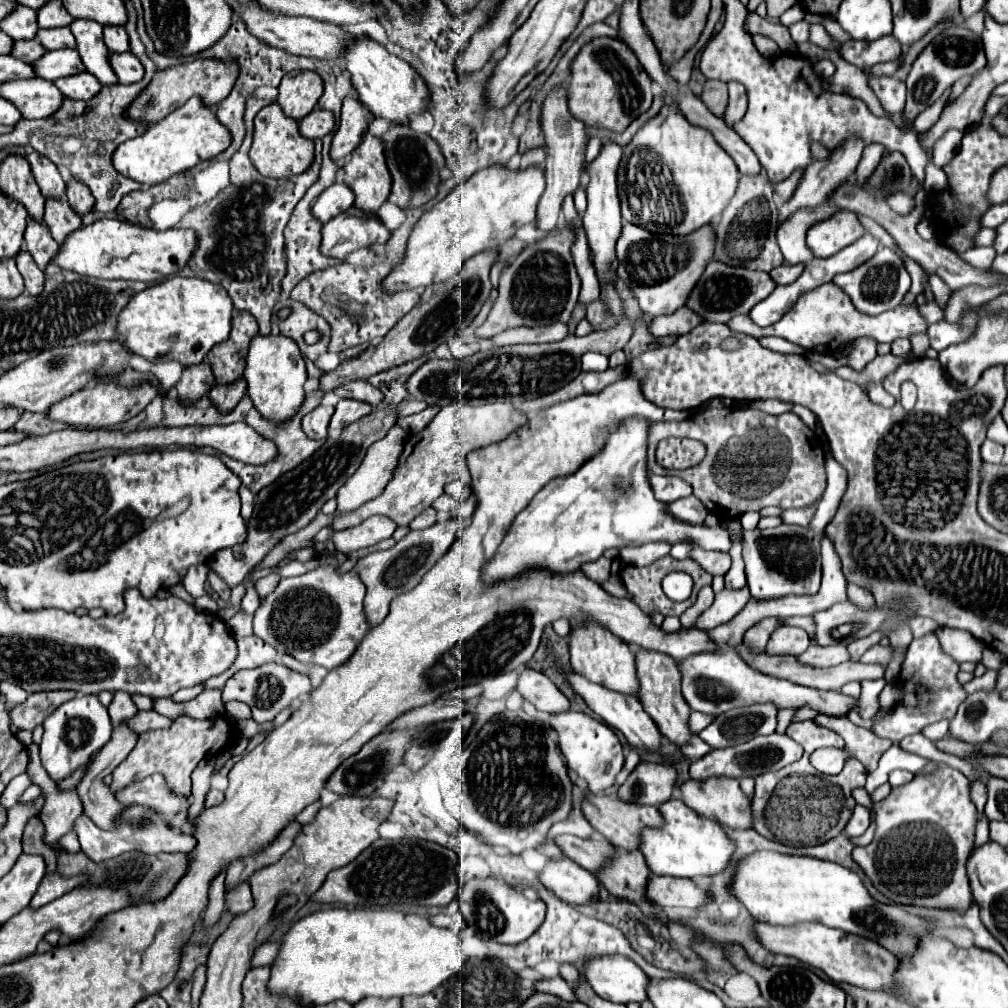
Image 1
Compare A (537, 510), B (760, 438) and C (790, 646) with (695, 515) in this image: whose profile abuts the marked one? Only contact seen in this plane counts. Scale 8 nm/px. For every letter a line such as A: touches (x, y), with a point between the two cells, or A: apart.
A: touches (682, 519)
B: touches (702, 502)
C: apart

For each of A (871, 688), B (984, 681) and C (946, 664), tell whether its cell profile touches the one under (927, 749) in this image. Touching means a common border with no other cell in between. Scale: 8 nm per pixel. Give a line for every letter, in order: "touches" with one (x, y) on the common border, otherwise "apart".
A: apart
B: apart
C: touches (908, 735)

